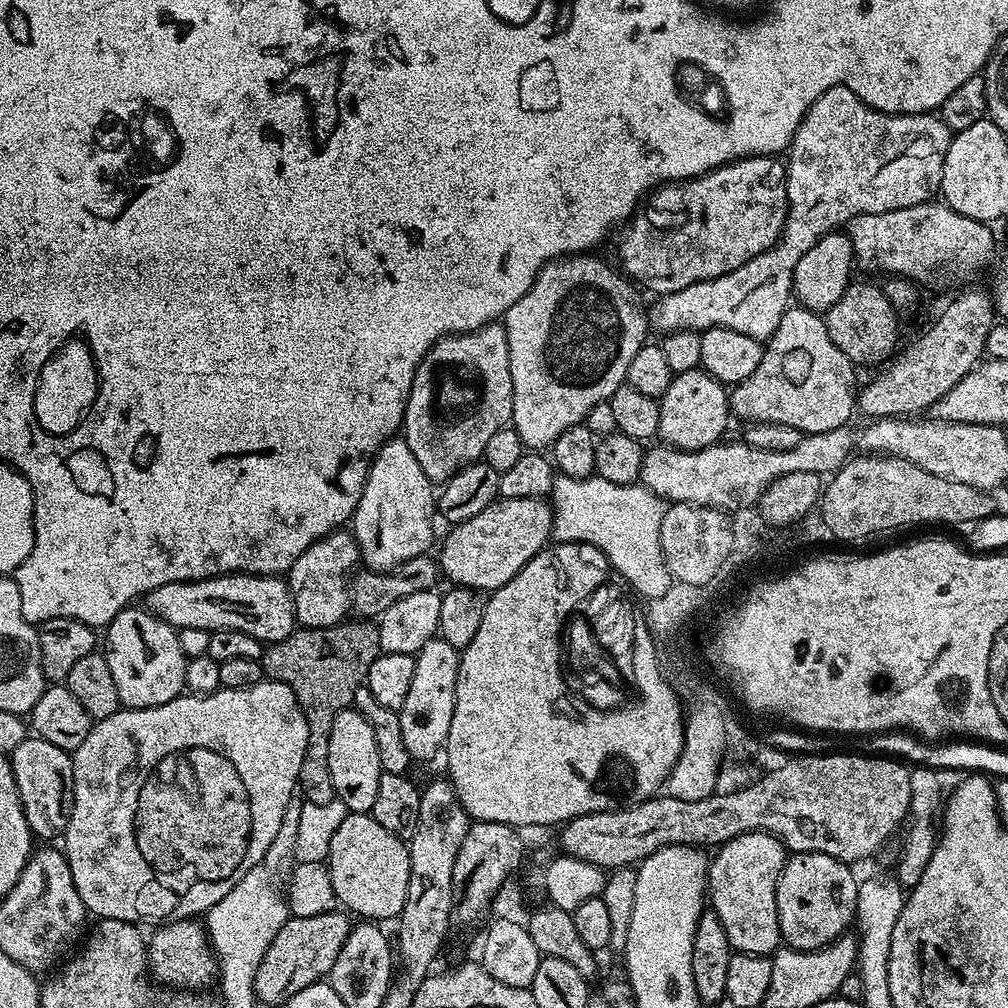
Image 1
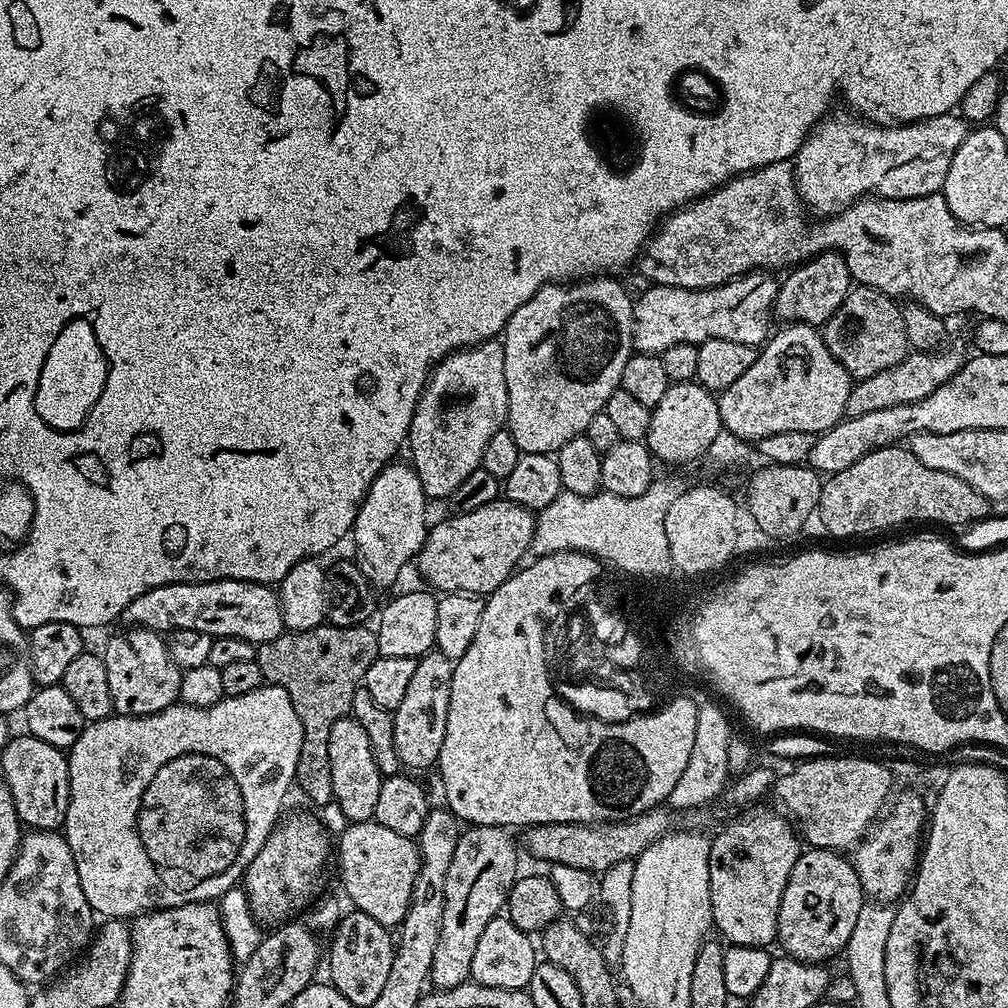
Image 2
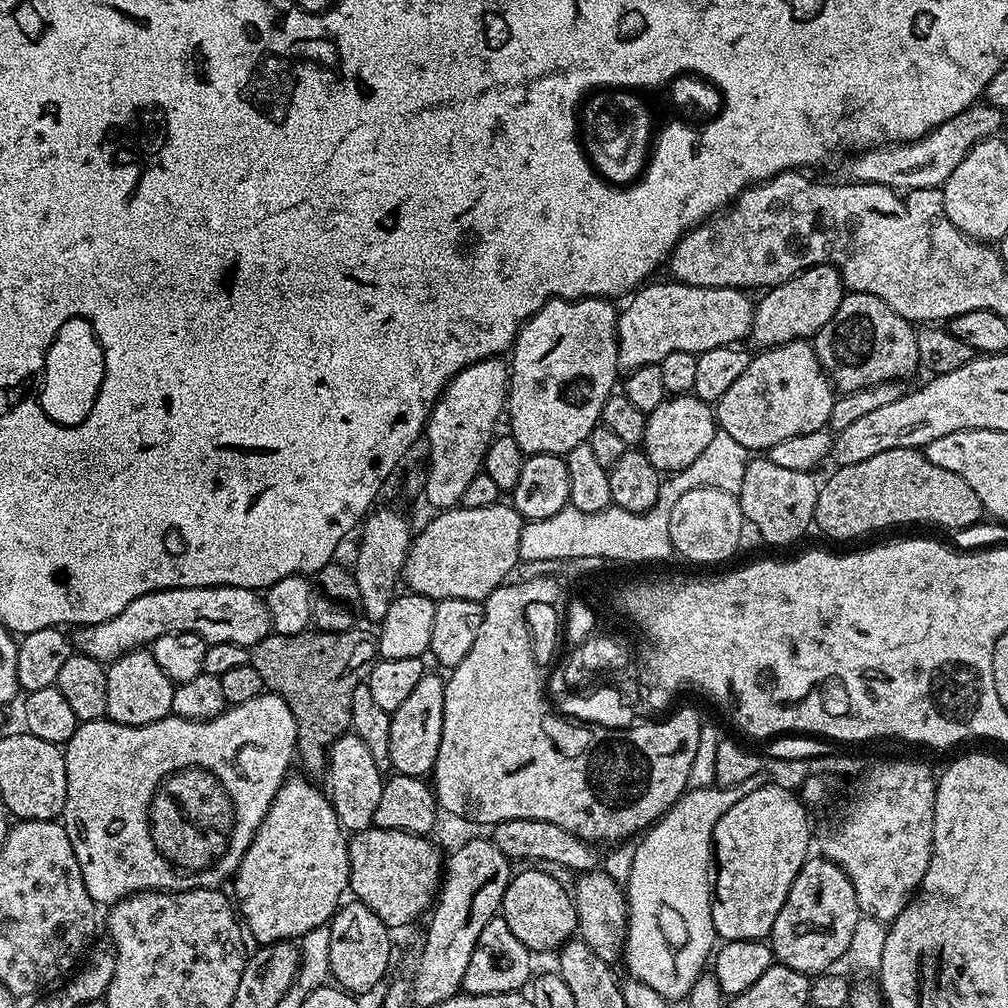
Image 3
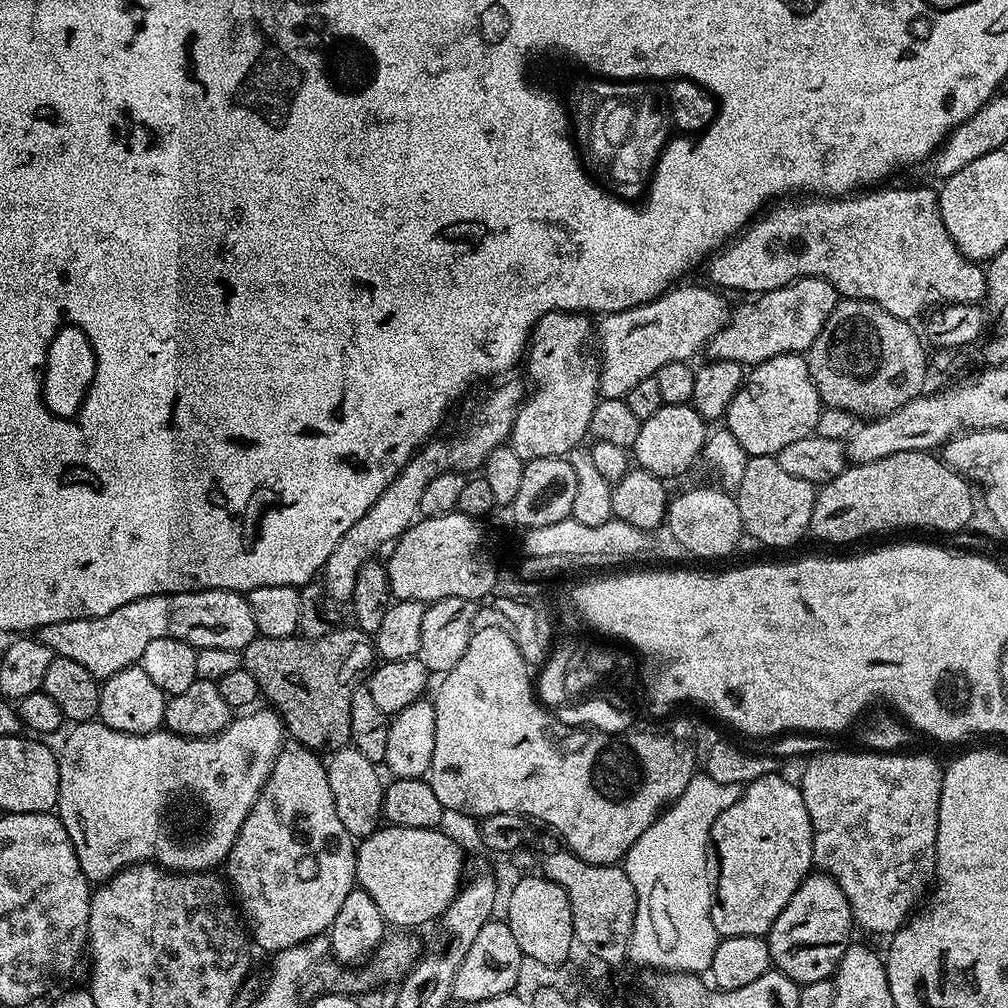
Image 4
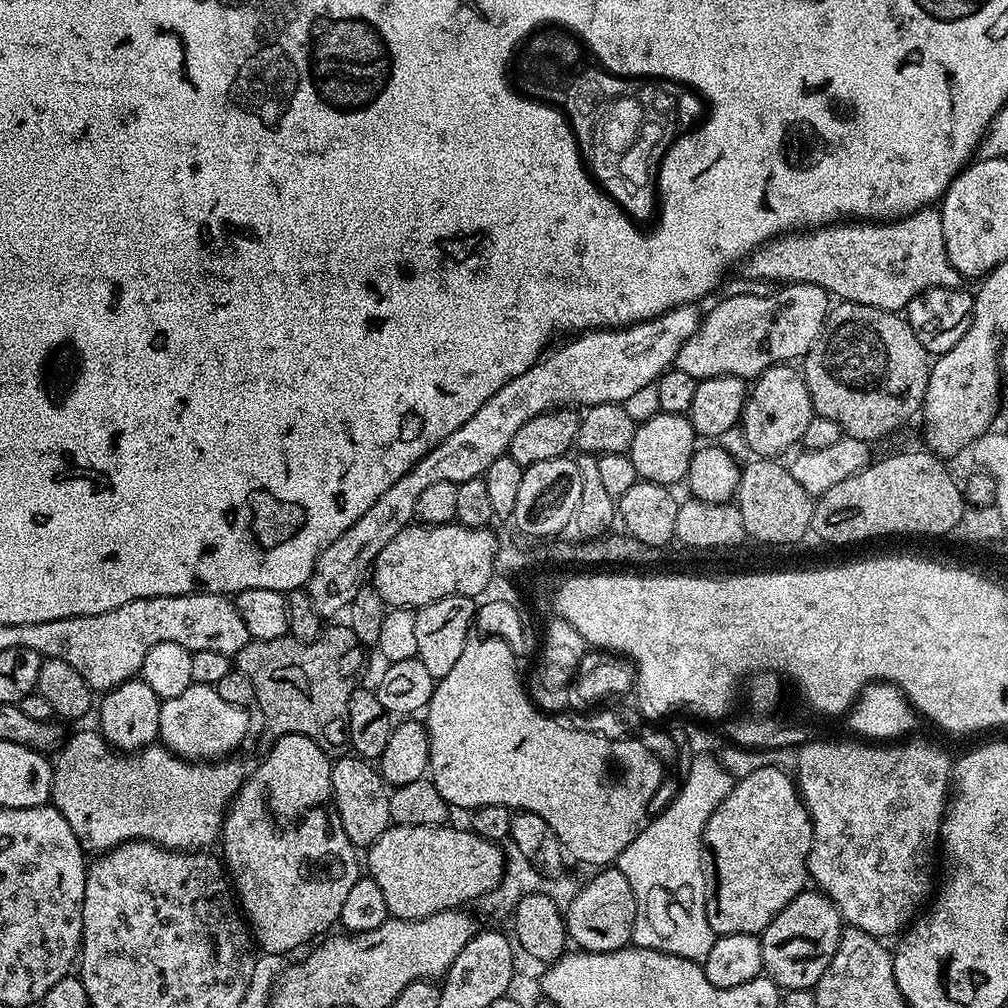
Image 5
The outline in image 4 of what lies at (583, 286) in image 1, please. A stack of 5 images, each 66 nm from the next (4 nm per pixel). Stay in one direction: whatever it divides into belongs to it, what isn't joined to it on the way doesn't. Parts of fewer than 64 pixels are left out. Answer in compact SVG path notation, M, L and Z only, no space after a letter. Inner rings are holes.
M551 312L540 319L532 329L530 343L526 349L528 360L527 379L536 383L536 389L527 393L520 405L516 421L512 427L510 443L514 454L525 462L534 458L567 457L570 450L581 447L589 435L590 418L594 418L596 401L600 391L600 361L597 353L588 343L594 340L594 324L587 315L579 312Z

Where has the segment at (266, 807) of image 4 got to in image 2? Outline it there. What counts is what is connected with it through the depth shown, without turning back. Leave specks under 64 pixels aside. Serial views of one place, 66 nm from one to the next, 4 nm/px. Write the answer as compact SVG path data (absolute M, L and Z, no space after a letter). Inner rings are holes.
M294 816L286 820L273 829L262 850L255 855L254 862L250 862L244 872L243 889L255 917L262 922L282 922L293 917L290 915L296 908L317 890L317 881L330 852L329 835L317 819Z

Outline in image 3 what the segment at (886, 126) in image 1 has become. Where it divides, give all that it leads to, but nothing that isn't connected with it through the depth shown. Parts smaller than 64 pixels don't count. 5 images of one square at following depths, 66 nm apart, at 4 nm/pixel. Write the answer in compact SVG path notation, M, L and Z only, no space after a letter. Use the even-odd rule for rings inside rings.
M987 102L972 104L962 114L954 114L942 126L930 130L920 140L891 146L877 146L865 151L848 172L853 181L861 184L881 184L887 188L907 190L910 188L940 188L950 178L954 166L966 158L968 151L978 142L997 135L1004 124L1005 113ZM679 282L672 284L645 283L631 293L629 302L619 313L616 321L616 341L620 343L620 367L635 370L647 364L659 364L666 354L686 350L697 354L715 348L739 345L749 339L752 331L754 300L747 291L739 288L703 288Z

